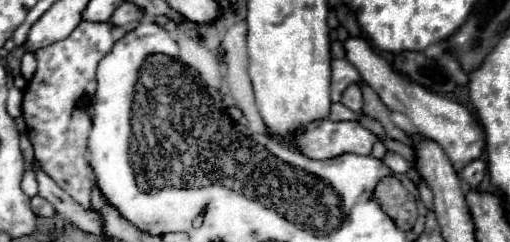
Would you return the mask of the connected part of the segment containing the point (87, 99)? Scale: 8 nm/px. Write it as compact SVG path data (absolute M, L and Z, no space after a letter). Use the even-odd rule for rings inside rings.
M81 22L71 36L65 40L59 40L51 46L45 46L35 52L37 56L37 70L35 76L27 82L23 90L23 116L27 122L27 136L33 144L35 158L41 162L43 170L57 182L59 188L63 188L75 202L79 202L85 210L89 210L89 196L91 196L91 166L87 162L87 138L91 132L91 114L93 114L93 102L95 102L95 70L99 60L111 52L113 44L125 36L125 30L111 26L109 22Z

